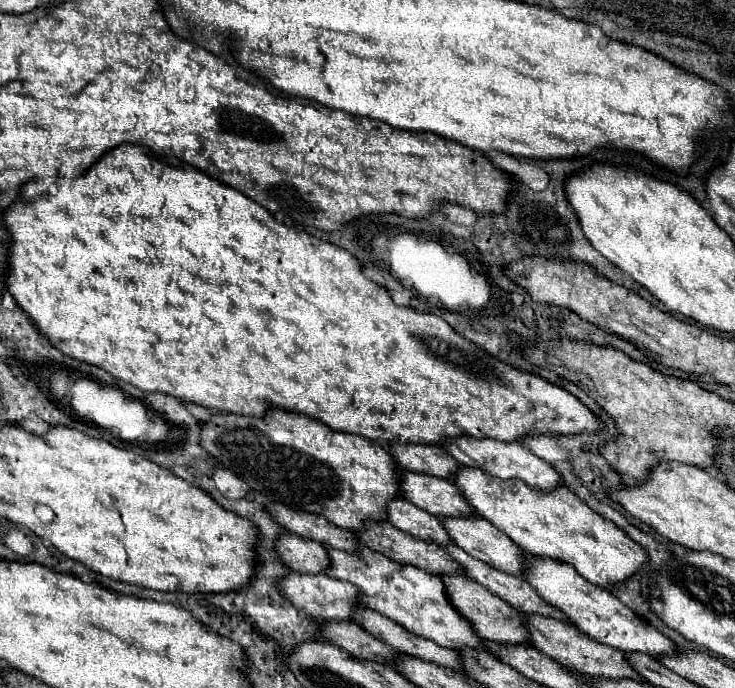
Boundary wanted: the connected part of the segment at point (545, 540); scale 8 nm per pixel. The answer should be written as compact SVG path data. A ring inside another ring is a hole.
M461 466L451 482L455 482L457 490L475 508L477 516L489 520L525 552L571 564L583 578L597 586L617 584L647 562L647 554L639 544L611 520L593 512L565 486L553 490L553 494L545 494L543 490L533 490L533 486L525 486L521 480L499 480L471 466Z

